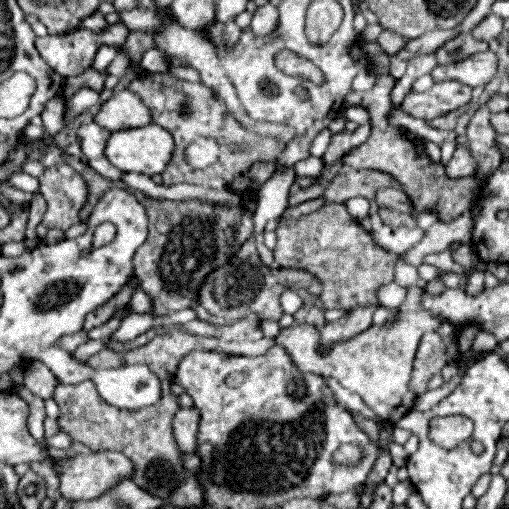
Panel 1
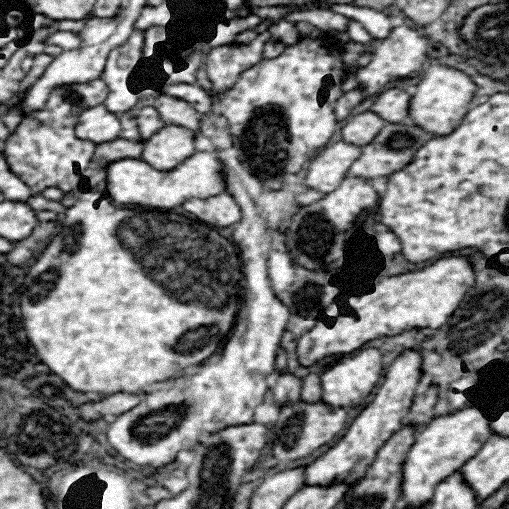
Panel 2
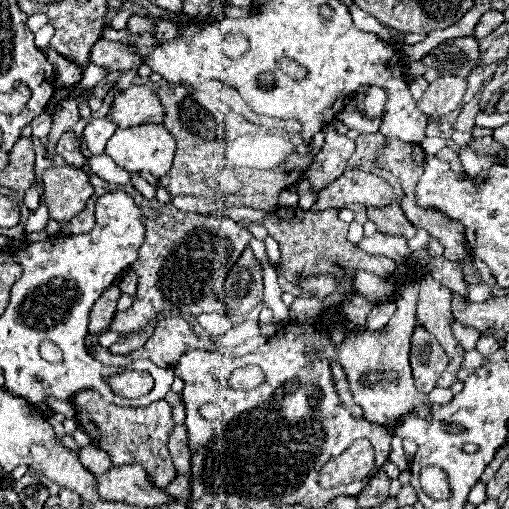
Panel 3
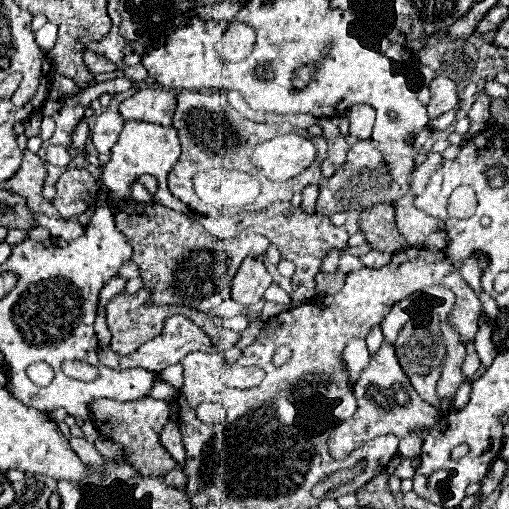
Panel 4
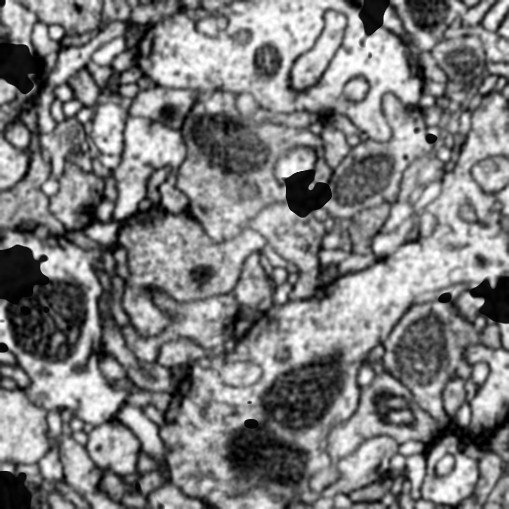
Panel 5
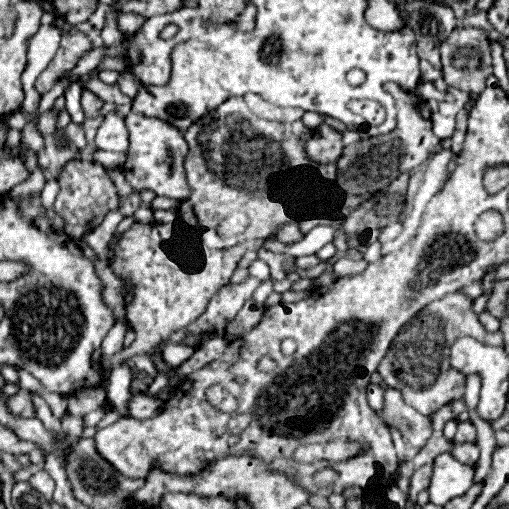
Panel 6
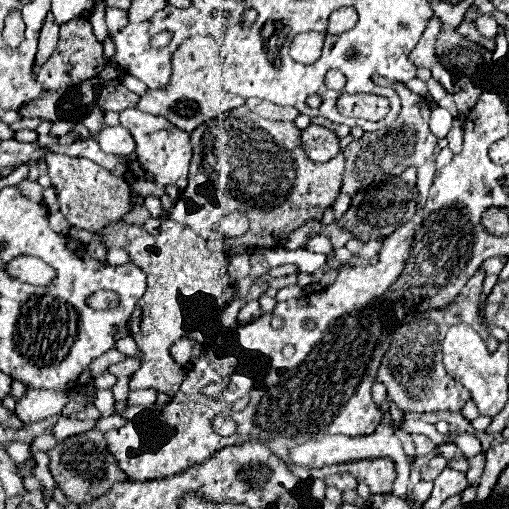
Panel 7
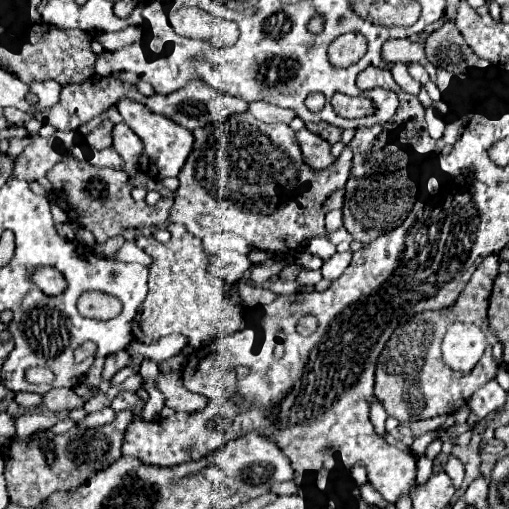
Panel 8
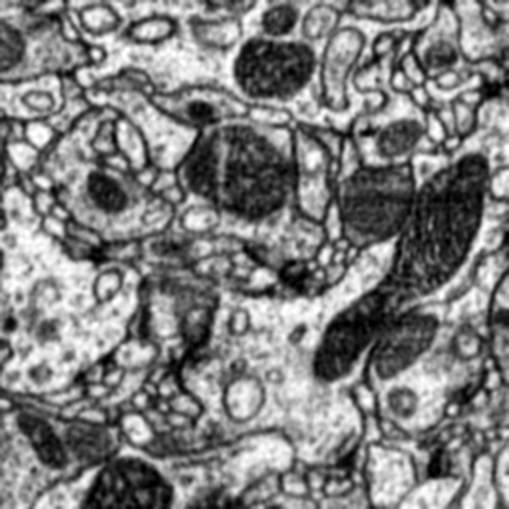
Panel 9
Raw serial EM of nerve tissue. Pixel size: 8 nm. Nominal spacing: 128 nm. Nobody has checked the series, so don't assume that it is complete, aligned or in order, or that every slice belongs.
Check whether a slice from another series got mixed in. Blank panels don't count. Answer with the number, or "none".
2

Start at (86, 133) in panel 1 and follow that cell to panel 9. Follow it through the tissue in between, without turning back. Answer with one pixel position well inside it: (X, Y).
(128, 141)

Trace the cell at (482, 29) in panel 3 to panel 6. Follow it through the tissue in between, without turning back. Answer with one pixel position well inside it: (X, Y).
(500, 15)

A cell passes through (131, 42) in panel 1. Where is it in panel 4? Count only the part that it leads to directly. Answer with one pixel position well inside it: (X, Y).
(97, 65)

